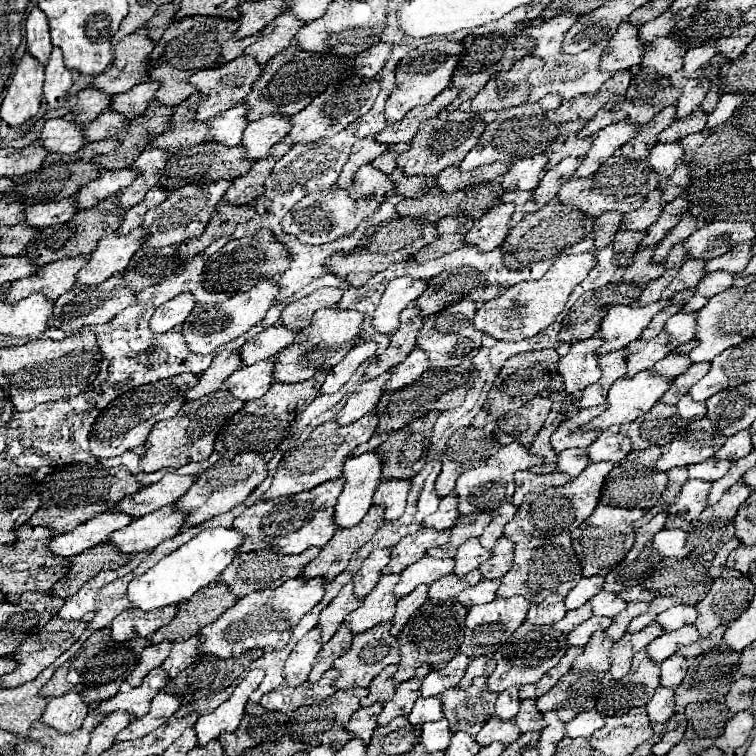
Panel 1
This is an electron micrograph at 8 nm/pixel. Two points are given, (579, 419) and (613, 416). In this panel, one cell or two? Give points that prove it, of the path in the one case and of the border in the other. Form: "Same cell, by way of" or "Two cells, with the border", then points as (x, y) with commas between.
Two cells, with the border (598, 431), (582, 431), (580, 427), (584, 426), (585, 424), (588, 424), (591, 420), (593, 420), (593, 418), (600, 416), (606, 410), (606, 403)

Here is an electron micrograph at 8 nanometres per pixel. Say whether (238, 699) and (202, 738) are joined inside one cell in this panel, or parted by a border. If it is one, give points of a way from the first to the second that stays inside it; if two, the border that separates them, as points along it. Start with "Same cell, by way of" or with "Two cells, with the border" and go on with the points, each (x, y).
Same cell, by way of (219, 718)

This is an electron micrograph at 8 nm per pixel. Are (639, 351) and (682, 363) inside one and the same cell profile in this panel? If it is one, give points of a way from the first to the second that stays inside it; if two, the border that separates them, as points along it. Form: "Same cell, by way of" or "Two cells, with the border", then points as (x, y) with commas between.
Two cells, with the border (650, 370), (654, 368), (654, 365), (659, 360), (662, 360), (665, 356), (668, 356), (670, 353), (674, 351)

